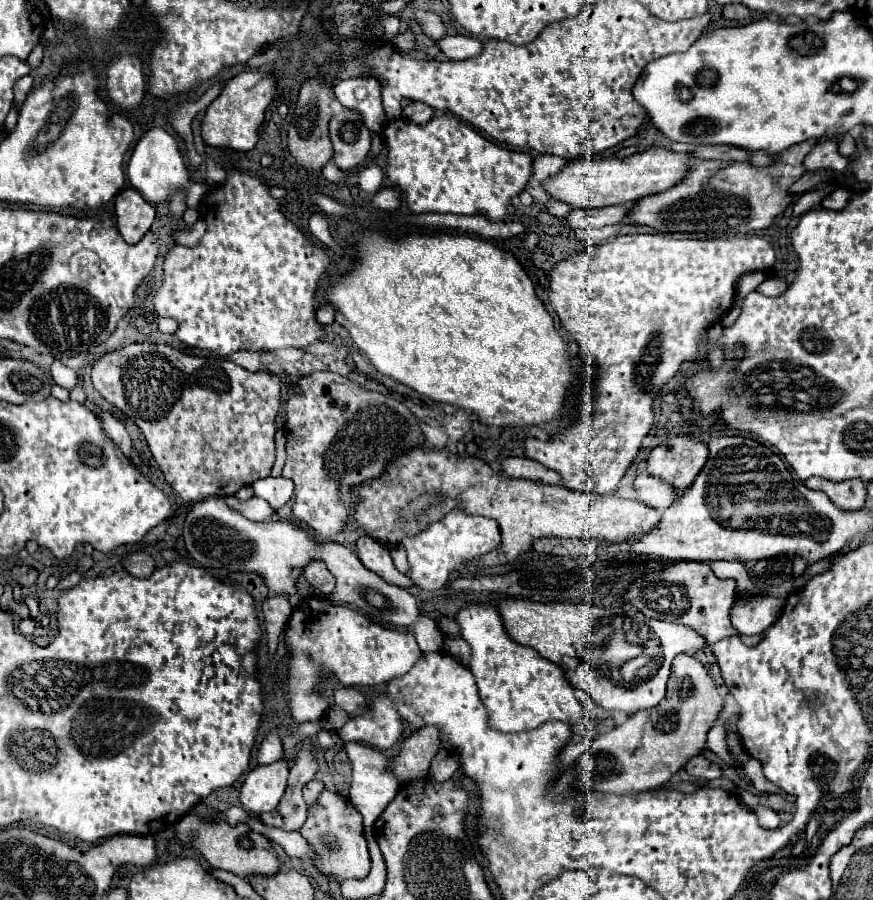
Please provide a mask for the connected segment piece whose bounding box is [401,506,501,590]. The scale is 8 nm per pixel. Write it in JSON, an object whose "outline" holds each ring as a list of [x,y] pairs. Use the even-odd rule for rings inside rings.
{"outline":[[[455,506],[439,522],[429,524],[425,530],[421,530],[415,536],[405,536],[401,544],[407,550],[407,560],[409,560],[407,576],[411,578],[411,582],[425,590],[437,590],[449,580],[451,572],[473,574],[475,572],[473,560],[499,548],[501,532],[495,520],[477,514],[467,514],[465,510],[461,510],[461,506]]]}

